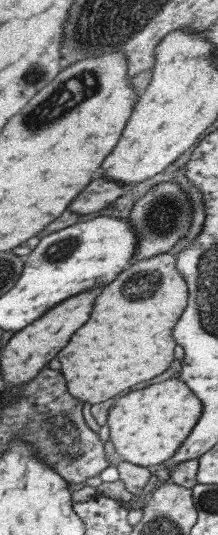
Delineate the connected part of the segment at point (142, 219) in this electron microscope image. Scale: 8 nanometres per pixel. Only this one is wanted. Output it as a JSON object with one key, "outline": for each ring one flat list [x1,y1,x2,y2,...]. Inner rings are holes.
{"outline":[[171,182,159,184,153,190,149,190,137,204,132,208,130,216,127,220,132,224,138,243,136,246,136,254,134,254,133,264,135,261,140,261,158,254,171,252,173,246,187,236,189,228,191,228,191,204,187,194]]}

